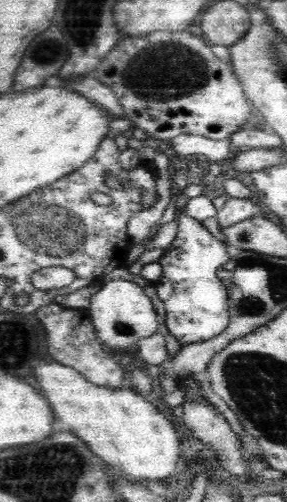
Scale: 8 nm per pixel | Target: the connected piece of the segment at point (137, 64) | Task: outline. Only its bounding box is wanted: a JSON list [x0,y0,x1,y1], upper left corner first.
[91,31,251,141]

